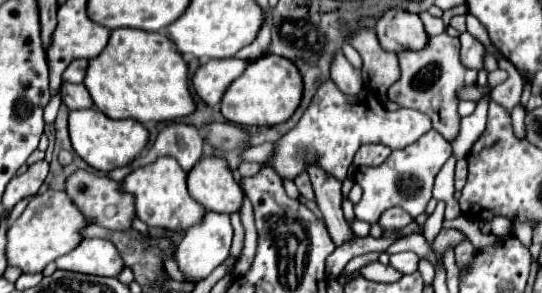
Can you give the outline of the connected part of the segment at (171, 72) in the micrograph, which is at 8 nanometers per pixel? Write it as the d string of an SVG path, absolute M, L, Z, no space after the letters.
M111 31L107 47L99 57L89 59L83 85L95 107L111 119L137 119L139 123L173 121L195 111L187 85L187 63L183 63L165 31Z

